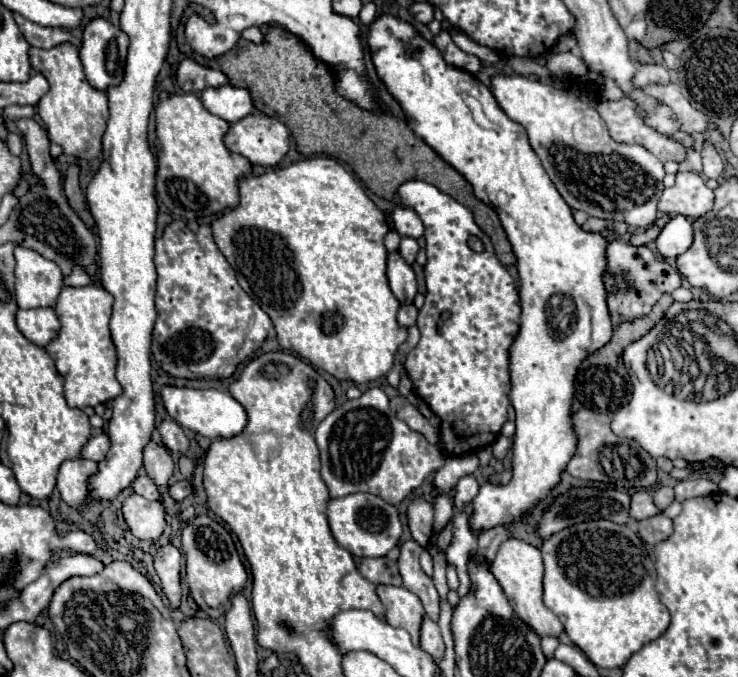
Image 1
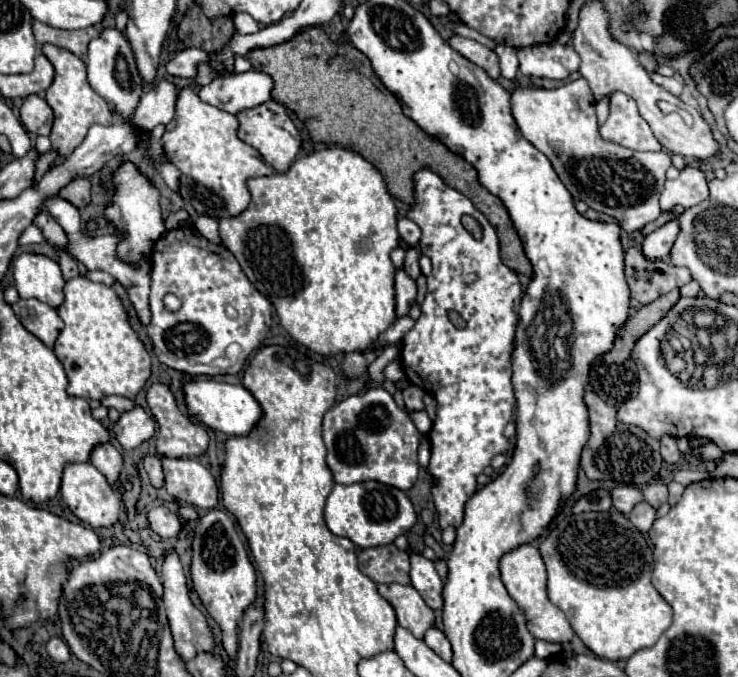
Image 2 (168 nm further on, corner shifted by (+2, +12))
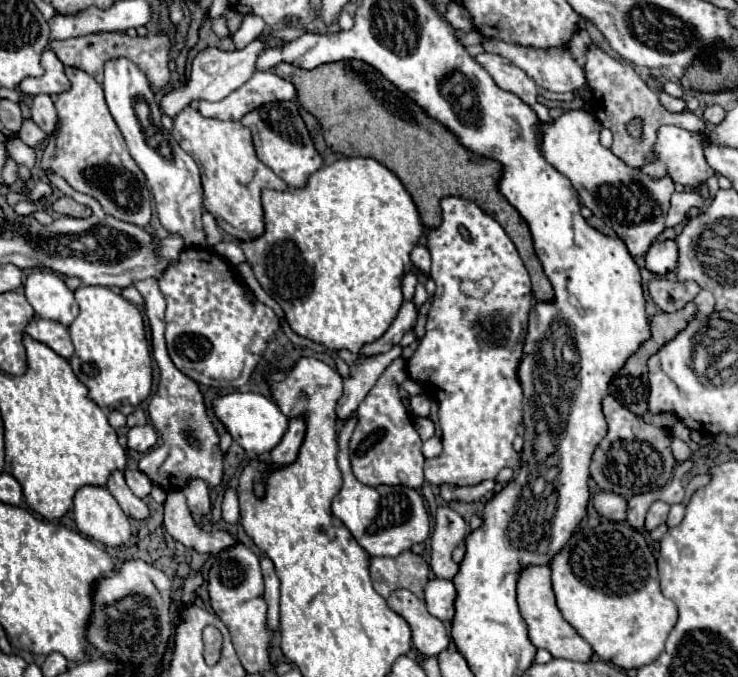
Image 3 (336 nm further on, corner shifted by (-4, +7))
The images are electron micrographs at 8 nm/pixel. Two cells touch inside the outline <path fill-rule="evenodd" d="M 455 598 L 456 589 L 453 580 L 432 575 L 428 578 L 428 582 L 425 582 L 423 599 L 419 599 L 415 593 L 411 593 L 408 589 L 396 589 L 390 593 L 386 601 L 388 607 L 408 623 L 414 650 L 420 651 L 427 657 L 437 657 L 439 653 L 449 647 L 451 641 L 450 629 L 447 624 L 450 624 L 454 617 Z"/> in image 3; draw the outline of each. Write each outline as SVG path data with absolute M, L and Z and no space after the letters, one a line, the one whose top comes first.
M430 576L425 582L424 597L427 611L440 621L450 624L454 617L456 589L453 580Z
M396 589L386 598L388 607L408 623L414 650L427 657L437 657L449 647L448 625L427 611L425 601L408 589Z

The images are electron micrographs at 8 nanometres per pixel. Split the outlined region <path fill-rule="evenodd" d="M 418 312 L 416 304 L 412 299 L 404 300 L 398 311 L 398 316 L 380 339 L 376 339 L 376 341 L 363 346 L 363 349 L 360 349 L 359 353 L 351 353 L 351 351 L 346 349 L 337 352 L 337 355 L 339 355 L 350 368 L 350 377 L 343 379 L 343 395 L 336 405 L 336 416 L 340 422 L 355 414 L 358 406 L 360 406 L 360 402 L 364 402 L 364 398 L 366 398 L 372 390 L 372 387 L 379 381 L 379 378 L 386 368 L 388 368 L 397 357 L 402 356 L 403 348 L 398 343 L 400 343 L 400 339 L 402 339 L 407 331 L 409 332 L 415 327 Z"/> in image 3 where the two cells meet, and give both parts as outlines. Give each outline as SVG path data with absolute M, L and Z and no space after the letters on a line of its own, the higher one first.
M412 299L404 300L398 311L398 316L390 324L390 328L386 333L380 339L363 346L359 354L371 356L372 354L383 353L385 350L390 350L392 346L398 345L403 335L415 327L418 312L416 304Z
M398 344L371 356L351 353L346 349L337 352L350 368L350 377L343 379L343 395L336 405L336 416L340 422L355 414L360 402L364 402L386 368L402 356L402 350Z

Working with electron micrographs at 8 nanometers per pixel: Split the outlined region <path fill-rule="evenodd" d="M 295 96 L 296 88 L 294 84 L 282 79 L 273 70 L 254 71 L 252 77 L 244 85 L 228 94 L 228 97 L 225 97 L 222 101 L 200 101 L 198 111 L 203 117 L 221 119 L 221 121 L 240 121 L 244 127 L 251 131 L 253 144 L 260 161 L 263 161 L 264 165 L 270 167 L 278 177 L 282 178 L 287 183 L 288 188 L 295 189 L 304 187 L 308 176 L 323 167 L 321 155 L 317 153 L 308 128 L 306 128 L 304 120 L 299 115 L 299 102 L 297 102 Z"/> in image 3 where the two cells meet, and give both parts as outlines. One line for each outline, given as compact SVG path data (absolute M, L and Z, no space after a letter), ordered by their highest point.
M273 70L254 71L252 77L222 101L200 101L198 111L203 117L221 121L240 121L244 115L264 104L295 100L293 83L282 79Z
M296 99L264 104L244 115L240 123L251 131L257 157L282 178L288 188L304 187L308 176L323 167L321 155L317 153L308 128L299 115L299 102Z

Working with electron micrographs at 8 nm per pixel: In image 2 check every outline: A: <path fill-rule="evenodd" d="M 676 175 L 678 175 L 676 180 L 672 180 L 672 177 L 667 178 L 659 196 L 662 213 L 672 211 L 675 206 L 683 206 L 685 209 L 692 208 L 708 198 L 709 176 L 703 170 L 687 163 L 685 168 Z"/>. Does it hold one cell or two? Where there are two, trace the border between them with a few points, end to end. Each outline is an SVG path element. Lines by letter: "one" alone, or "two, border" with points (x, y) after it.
A: one

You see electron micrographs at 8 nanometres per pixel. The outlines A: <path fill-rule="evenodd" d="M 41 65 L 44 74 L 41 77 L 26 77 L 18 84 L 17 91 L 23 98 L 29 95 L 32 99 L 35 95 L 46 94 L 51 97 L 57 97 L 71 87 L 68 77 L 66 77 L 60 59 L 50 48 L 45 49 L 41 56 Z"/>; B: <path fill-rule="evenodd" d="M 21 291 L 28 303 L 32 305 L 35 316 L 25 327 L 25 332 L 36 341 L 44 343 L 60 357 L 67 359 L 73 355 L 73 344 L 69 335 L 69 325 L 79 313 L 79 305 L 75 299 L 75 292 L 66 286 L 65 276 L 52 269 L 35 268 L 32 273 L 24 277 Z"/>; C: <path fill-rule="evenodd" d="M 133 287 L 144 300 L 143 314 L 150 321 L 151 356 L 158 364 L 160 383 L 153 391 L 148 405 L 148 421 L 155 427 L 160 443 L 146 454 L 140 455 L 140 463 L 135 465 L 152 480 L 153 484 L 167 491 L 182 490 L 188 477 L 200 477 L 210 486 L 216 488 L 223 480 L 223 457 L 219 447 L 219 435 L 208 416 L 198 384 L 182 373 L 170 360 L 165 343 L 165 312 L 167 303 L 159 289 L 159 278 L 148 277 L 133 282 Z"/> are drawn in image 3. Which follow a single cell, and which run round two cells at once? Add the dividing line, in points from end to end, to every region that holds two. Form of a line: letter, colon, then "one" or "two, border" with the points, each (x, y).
A: one
B: two, border (35, 315), (38, 314), (44, 318), (58, 320), (68, 326)
C: one

